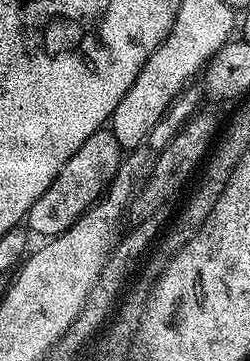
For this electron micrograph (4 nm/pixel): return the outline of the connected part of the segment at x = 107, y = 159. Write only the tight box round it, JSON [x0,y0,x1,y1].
[25,129,125,237]

